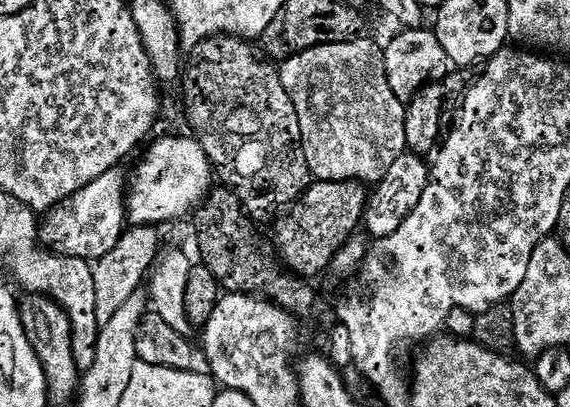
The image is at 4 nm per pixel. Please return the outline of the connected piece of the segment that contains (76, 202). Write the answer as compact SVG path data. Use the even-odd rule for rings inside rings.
M111 168L84 189L78 190L70 200L72 209L63 218L55 220L47 215L44 226L38 233L43 247L66 257L78 257L96 262L117 249L118 242L126 231L128 218L128 192L121 169Z

